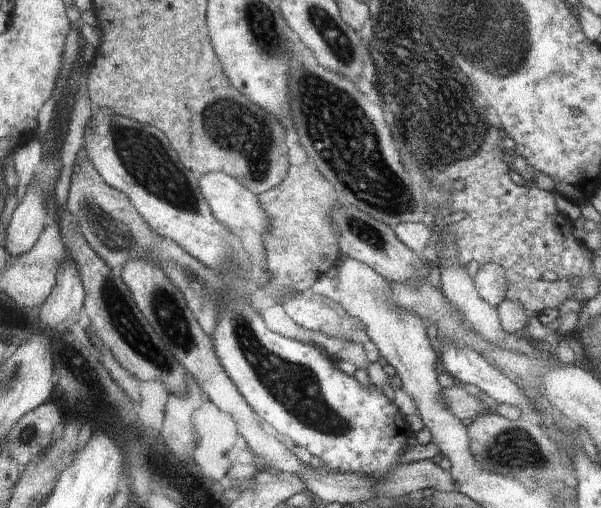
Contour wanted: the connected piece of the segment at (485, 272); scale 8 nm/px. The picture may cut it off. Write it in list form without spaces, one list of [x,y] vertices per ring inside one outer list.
[[[499,264],[482,265],[473,279],[480,298],[488,304],[498,307],[506,298],[507,274]]]

